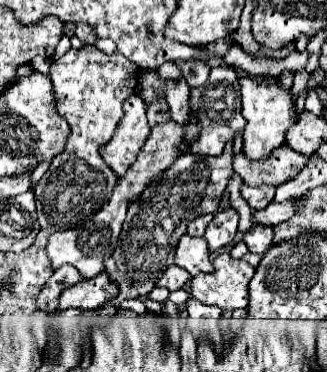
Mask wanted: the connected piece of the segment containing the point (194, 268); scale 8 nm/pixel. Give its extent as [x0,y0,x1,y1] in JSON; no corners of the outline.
[176,235,214,277]

